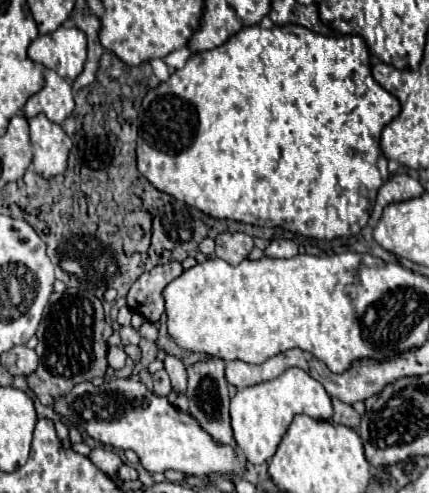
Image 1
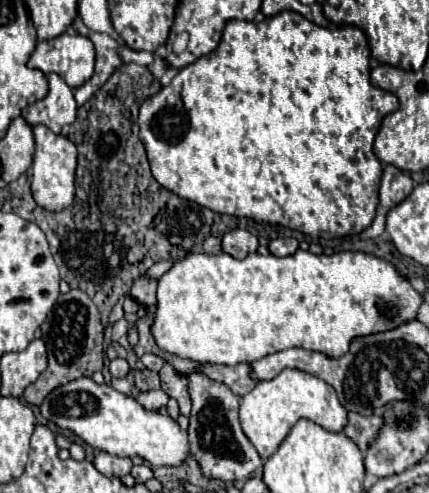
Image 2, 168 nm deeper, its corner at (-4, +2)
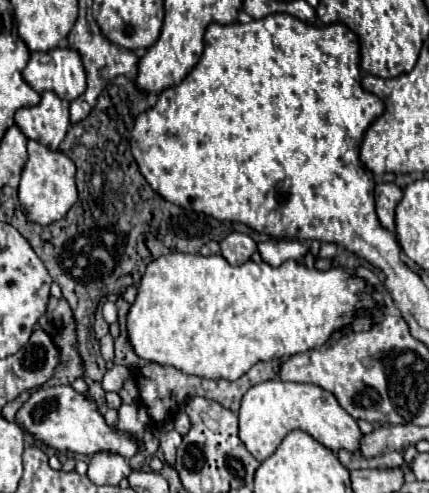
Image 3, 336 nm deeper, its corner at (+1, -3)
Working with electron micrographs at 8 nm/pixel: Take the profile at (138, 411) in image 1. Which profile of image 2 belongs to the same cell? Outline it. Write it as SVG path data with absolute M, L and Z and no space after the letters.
M89 377L73 379L67 385L53 389L41 403L43 419L55 423L59 429L69 429L93 449L117 457L143 457L151 465L179 467L191 457L187 447L187 433L165 411L147 411L133 397L117 393L113 387L97 385Z

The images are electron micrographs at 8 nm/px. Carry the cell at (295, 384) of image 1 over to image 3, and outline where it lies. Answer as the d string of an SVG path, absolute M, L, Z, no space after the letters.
M266 380L262 384L252 386L242 398L242 406L238 410L238 422L240 422L240 440L258 462L264 462L268 456L272 456L278 444L284 440L284 436L292 430L308 432L312 438L316 438L320 444L324 444L334 452L338 452L340 448L354 452L362 436L356 420L340 408L340 404L330 392L314 384L298 384L282 380Z

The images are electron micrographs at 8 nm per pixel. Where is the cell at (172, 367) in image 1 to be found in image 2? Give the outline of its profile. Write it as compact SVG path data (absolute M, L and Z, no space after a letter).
M169 363L163 365L159 375L161 375L161 389L167 395L171 395L173 399L177 399L179 407L181 407L181 415L189 417L189 413L191 413L191 399L187 395L187 377L181 375L179 371L175 371Z

